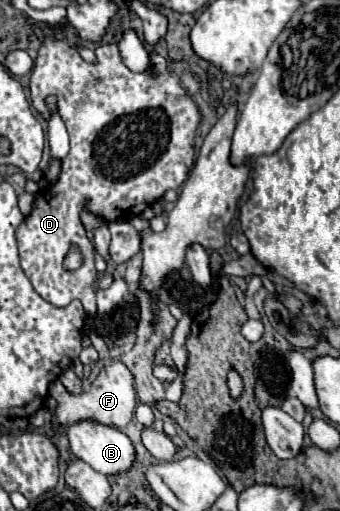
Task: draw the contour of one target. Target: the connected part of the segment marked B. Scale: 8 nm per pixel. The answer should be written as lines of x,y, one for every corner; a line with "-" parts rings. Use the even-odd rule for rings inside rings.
78,422
66,428
68,432
68,440
70,440
70,452
88,462
96,472
104,474
104,476
120,476
128,470
132,470
134,462
136,462
136,450
132,446
132,440
118,428
114,426
102,426
96,422

